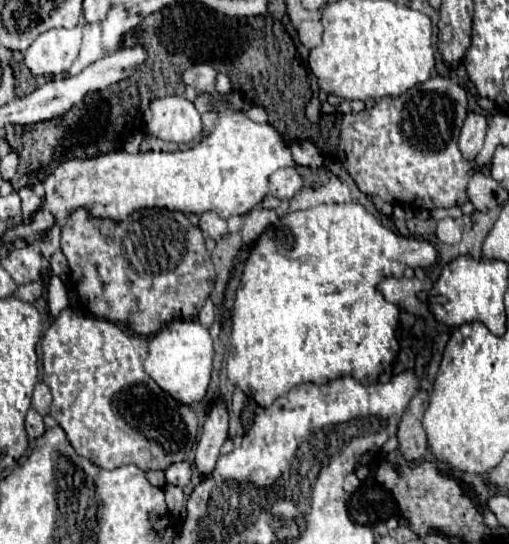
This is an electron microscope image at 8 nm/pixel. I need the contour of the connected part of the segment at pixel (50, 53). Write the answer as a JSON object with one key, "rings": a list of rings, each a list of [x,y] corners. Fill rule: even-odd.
{"rings":[[[80,22],[76,28],[54,28],[40,34],[34,44],[24,54],[24,64],[30,68],[32,74],[44,76],[58,76],[68,72],[72,62],[78,56],[80,42],[82,42],[84,24]]]}

